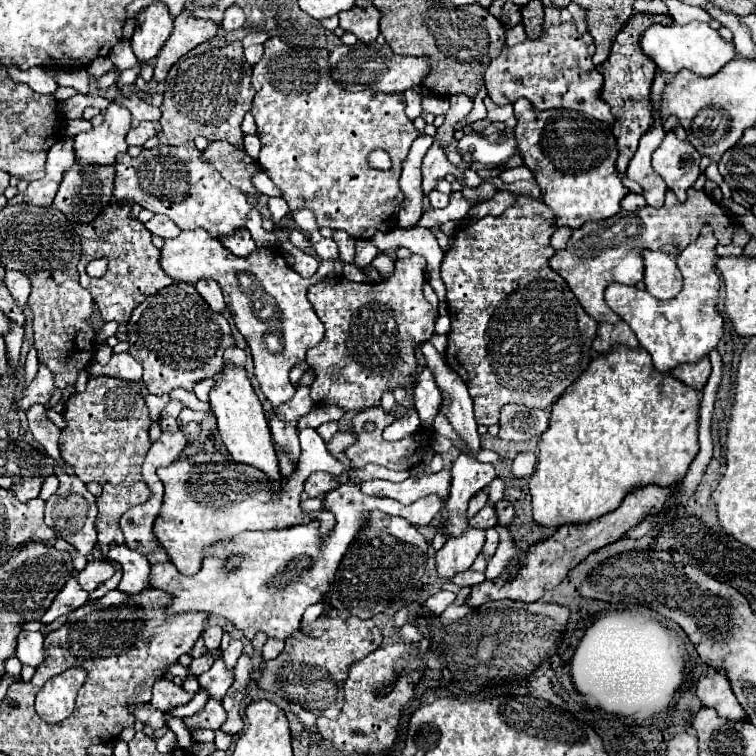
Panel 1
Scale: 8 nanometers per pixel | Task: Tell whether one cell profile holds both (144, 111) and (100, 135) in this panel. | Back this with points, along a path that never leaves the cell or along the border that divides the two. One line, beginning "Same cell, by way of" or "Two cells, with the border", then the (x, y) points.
Two cells, with the border (114, 101), (117, 104), (120, 104), (121, 106), (125, 106), (125, 108), (129, 110), (129, 112), (131, 112), (132, 127)

